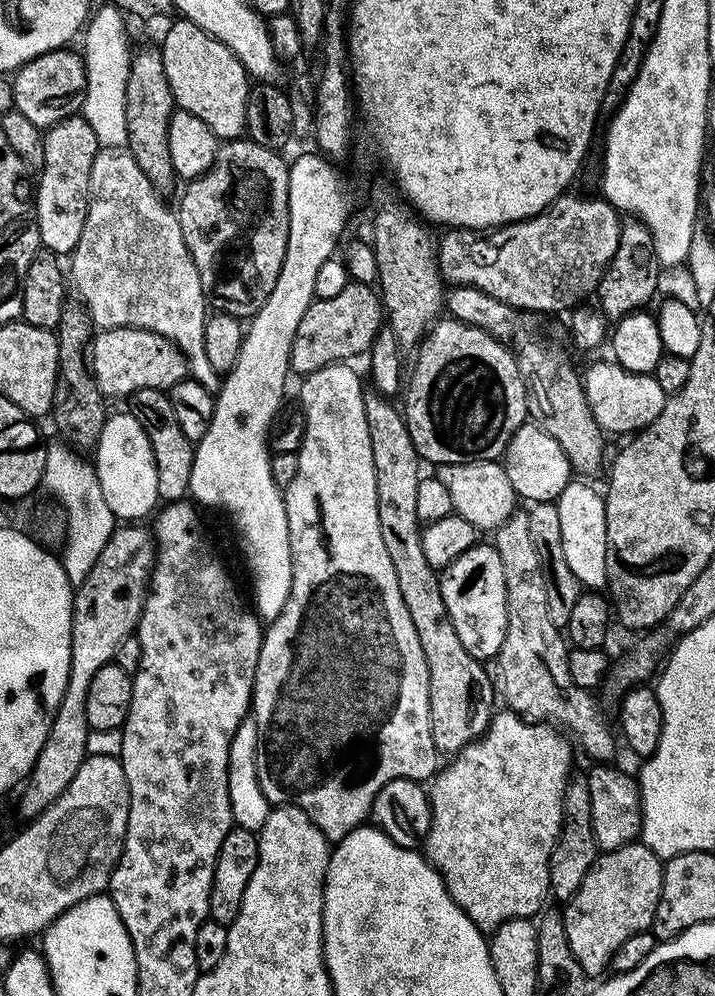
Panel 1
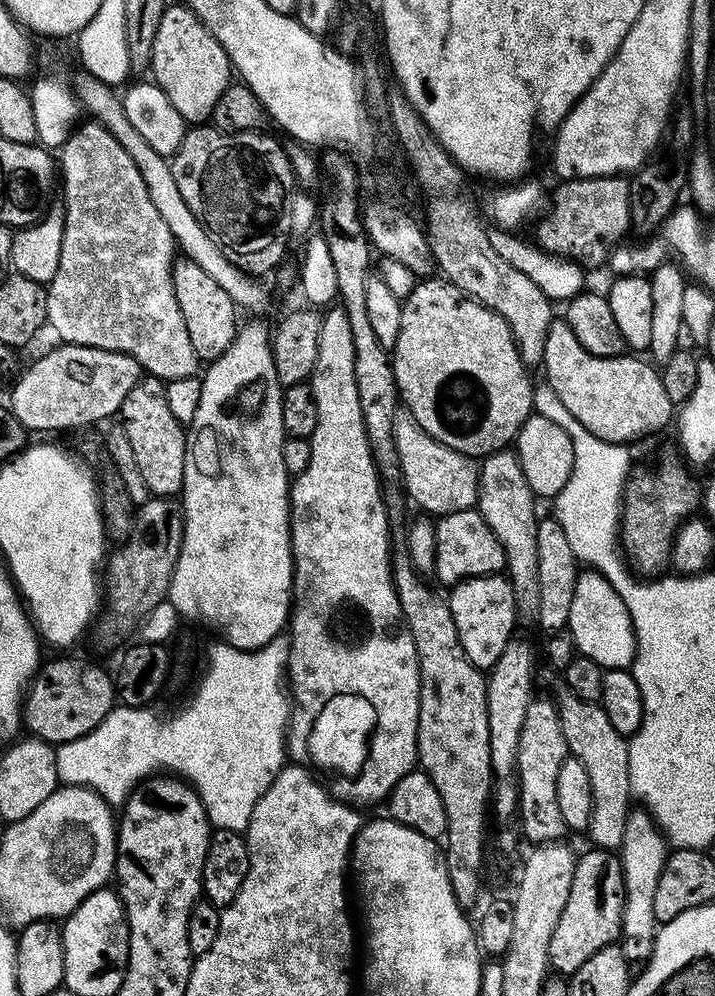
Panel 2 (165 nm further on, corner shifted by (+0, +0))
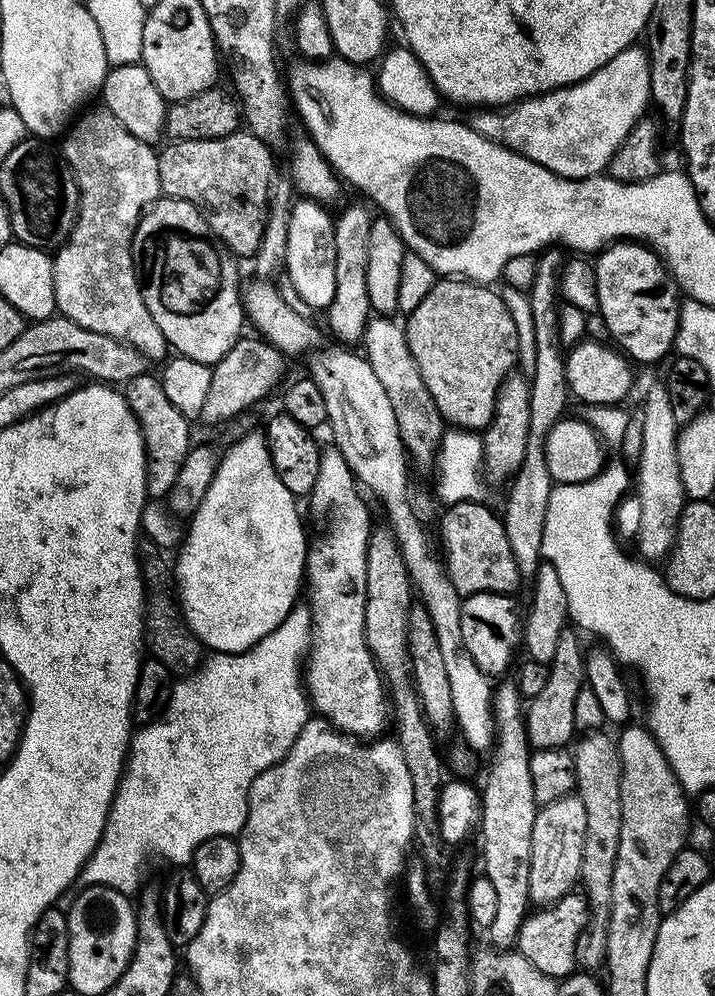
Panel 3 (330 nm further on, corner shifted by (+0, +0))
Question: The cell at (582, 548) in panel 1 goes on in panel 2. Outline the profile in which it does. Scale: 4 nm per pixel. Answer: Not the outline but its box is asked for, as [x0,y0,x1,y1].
[567,569,636,671]

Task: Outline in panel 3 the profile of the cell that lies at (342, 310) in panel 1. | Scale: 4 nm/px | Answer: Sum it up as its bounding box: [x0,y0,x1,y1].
[199,338,286,424]

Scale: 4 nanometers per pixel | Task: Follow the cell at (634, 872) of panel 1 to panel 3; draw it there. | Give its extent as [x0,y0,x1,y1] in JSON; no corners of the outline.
[515,891,590,978]

